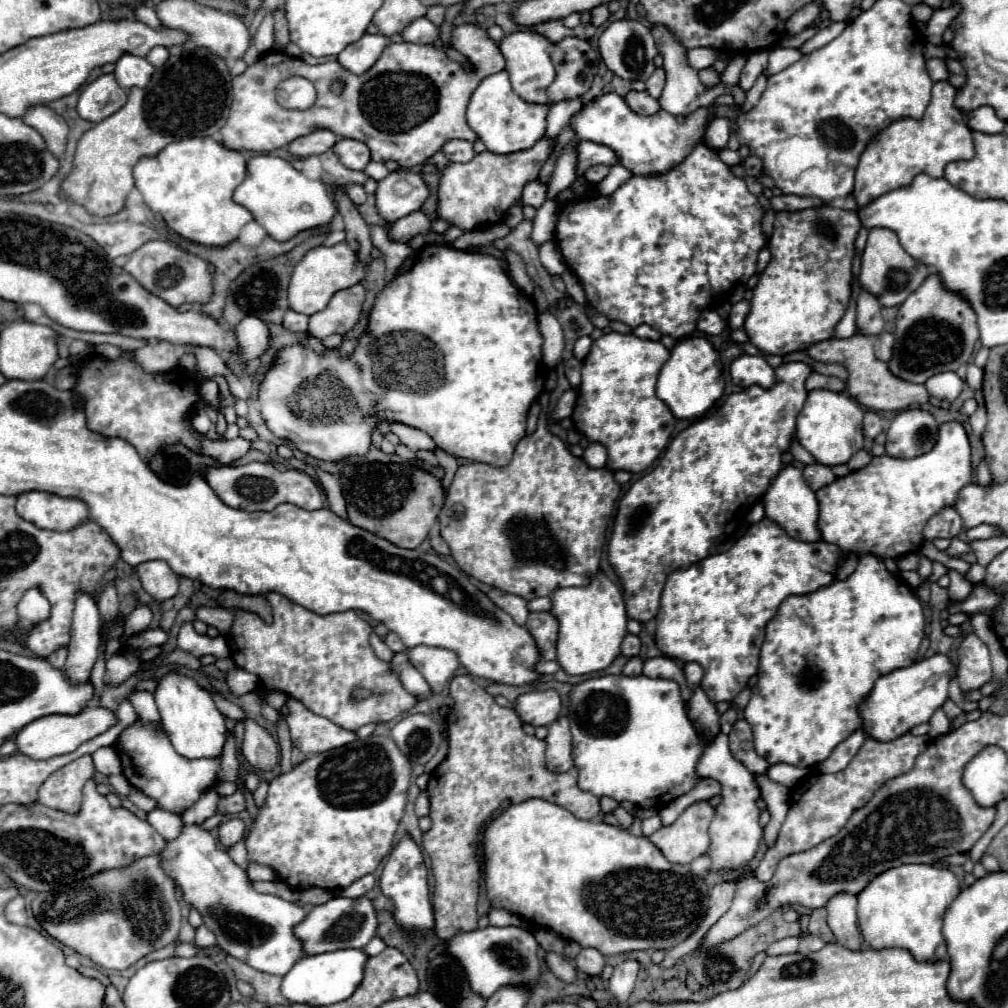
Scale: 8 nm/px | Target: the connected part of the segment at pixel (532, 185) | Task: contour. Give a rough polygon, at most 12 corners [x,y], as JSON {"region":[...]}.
{"region":[[539,180],[523,188],[521,202],[539,208],[547,198],[547,186]]}

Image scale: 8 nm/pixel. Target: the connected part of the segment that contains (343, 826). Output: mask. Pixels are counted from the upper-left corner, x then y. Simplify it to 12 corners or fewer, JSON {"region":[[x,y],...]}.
{"region":[[391,736],[269,784],[249,860],[297,890],[377,870],[407,804]]}

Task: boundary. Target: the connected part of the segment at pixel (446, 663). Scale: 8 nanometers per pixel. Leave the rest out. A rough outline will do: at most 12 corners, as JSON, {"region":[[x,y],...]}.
{"region":[[415,646],[411,662],[439,694],[459,668],[453,650]]}

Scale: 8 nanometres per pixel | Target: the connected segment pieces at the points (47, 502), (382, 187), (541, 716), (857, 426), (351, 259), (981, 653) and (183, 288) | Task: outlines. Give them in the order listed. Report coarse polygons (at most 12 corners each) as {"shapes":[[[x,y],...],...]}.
{"shapes":[[[49,492],[17,496],[17,514],[43,530],[69,532],[87,504]],[[391,172],[375,192],[385,222],[423,206],[429,188],[419,174]],[[553,688],[517,698],[523,722],[549,726],[559,716],[561,698]],[[811,390],[797,440],[819,464],[863,448],[863,408]],[[347,242],[311,248],[291,274],[289,308],[321,312],[365,266]],[[975,634],[959,644],[961,690],[993,680],[989,650]],[[147,242],[123,266],[171,306],[213,296],[209,264]]]}

